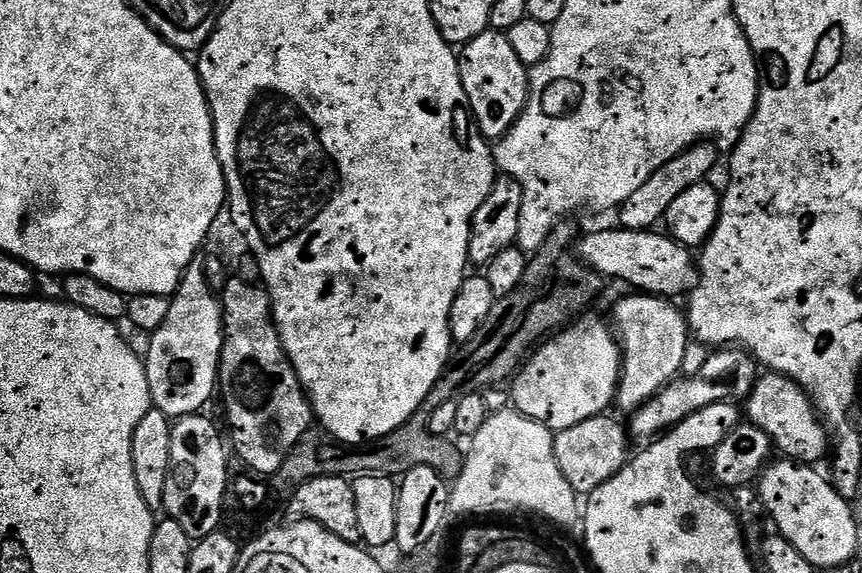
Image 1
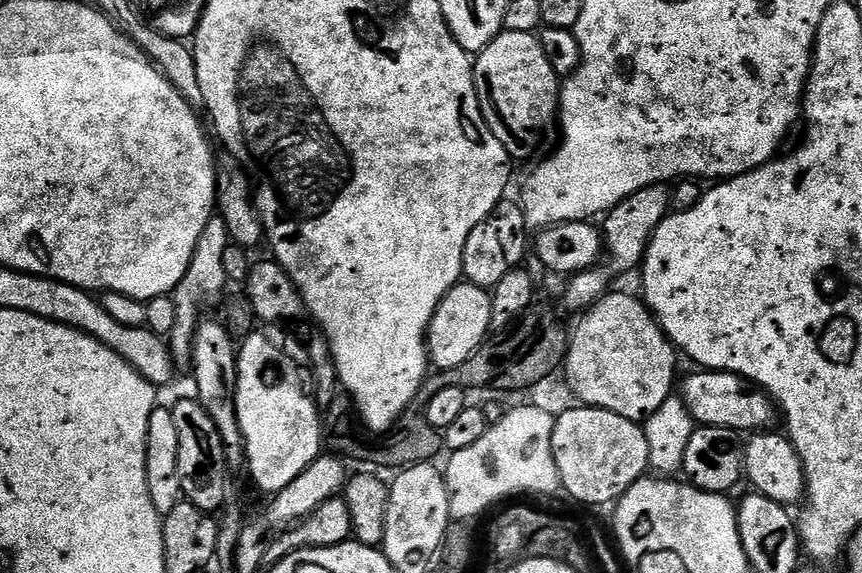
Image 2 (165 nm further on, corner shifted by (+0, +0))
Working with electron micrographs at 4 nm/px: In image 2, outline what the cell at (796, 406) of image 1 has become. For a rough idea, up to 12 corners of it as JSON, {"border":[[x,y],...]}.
{"border":[[692,370],[678,388],[697,425],[756,434],[772,397],[732,372]]}

